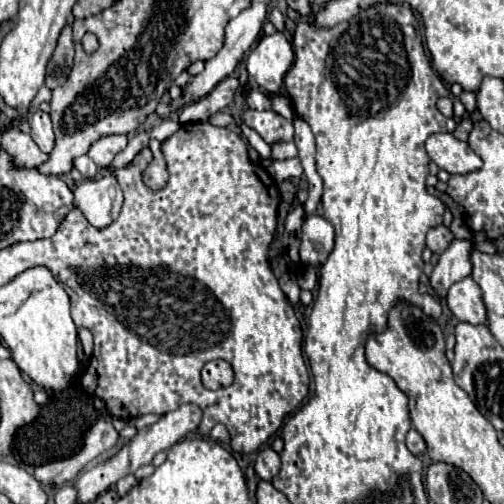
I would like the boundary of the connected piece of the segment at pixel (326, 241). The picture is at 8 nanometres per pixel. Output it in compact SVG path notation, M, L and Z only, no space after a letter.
M307 215L301 229L299 255L307 265L321 265L333 249L333 227L321 215Z

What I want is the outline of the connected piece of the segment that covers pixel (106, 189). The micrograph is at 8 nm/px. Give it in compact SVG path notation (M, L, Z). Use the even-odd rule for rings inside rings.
M105 175L97 179L85 179L77 185L75 193L75 207L83 211L87 221L95 227L105 227L113 223L119 215L123 203L123 191L117 177Z

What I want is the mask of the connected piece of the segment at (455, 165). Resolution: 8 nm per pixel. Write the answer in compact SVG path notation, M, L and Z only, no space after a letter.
M433 133L425 149L433 163L437 163L441 169L449 173L471 173L477 171L483 163L481 159L471 151L471 147L465 141L459 141L451 133Z

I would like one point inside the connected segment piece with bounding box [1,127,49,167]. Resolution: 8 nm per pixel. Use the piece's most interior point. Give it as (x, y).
(21, 147)

